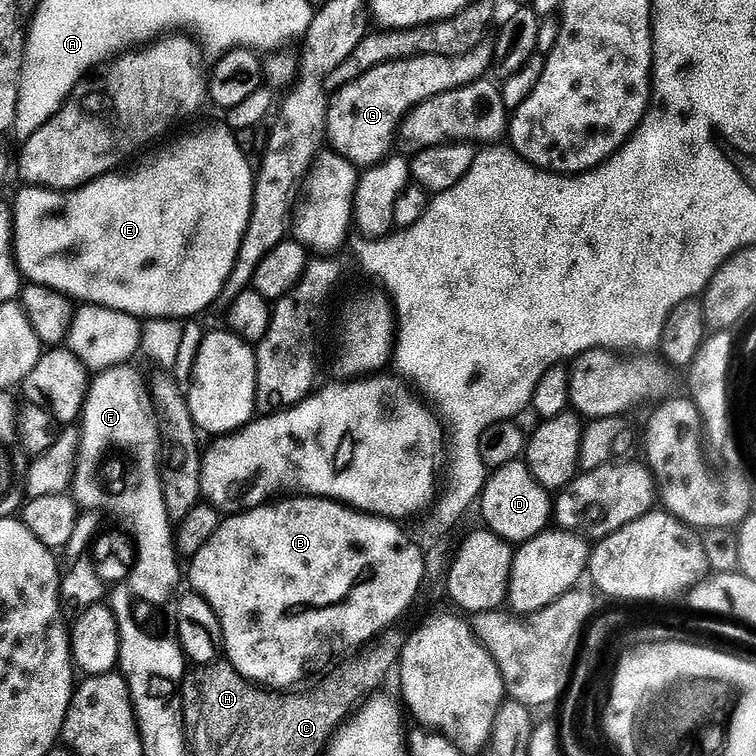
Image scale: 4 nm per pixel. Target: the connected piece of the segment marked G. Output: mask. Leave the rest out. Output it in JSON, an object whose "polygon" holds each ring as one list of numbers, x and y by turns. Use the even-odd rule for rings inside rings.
{"polygon":[[480,46,465,56,410,55,379,64,357,80,340,88,328,101,327,143,335,155,346,158,357,169,367,170,387,160,394,148,396,133,405,116,422,102,455,88,473,84,494,64,491,47]]}

